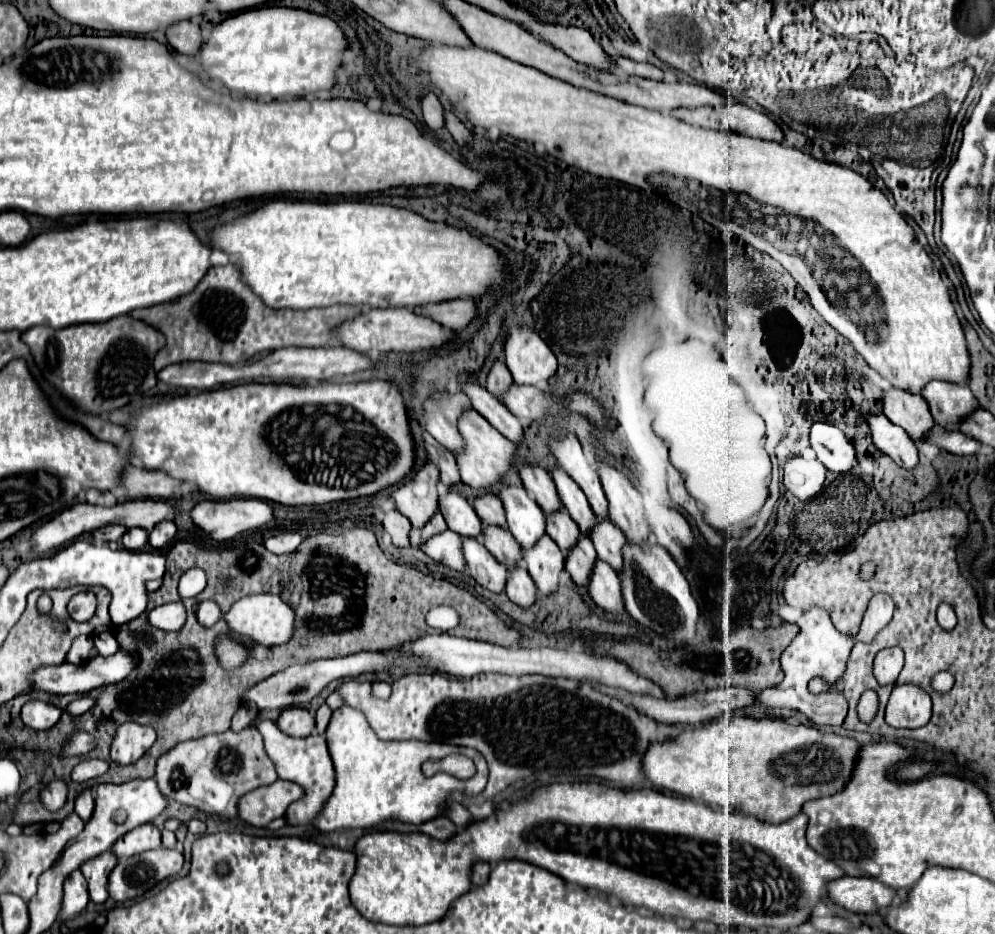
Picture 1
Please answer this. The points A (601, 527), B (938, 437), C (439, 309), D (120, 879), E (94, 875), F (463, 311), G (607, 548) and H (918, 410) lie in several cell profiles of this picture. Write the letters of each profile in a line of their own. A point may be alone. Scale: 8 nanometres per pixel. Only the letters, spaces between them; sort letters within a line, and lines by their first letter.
A G
B
C F
D
E
H

